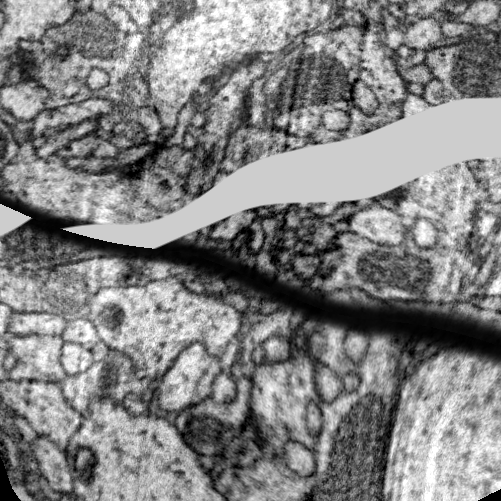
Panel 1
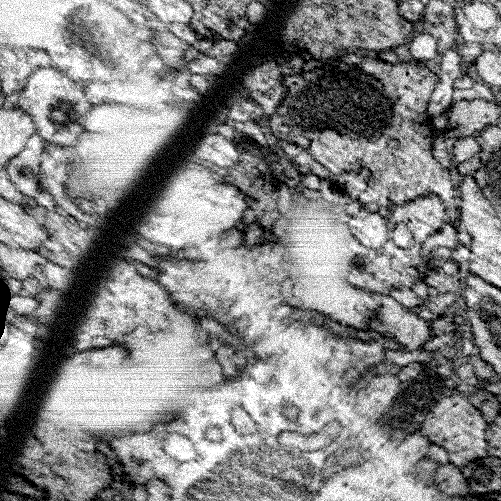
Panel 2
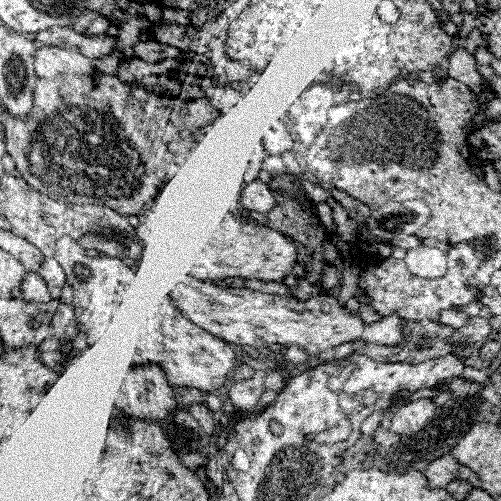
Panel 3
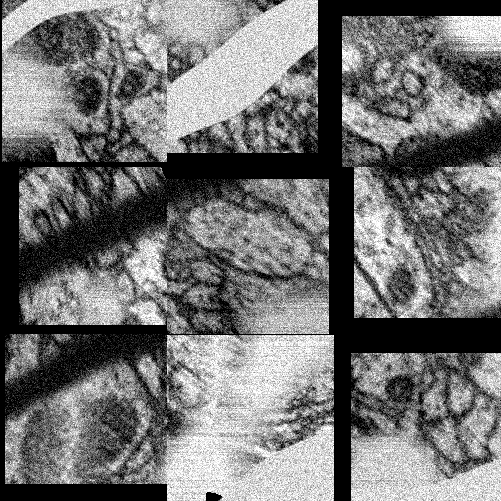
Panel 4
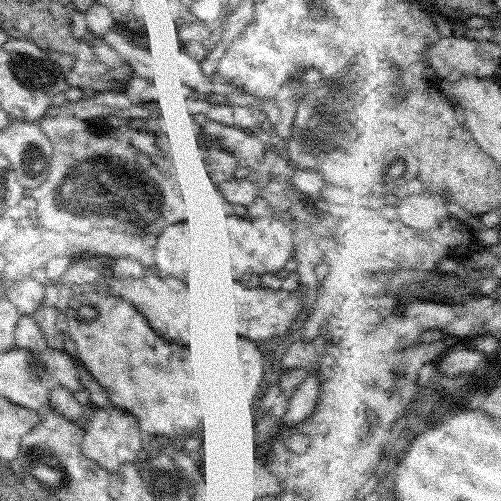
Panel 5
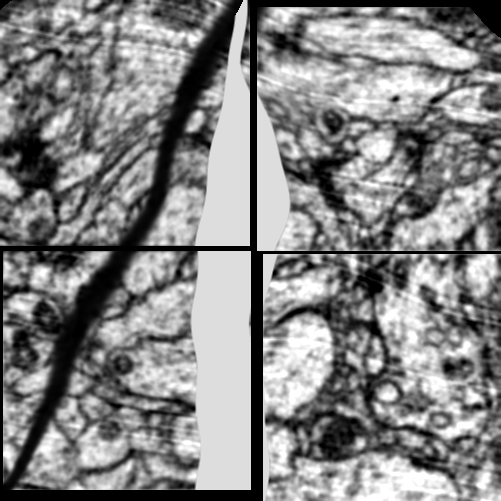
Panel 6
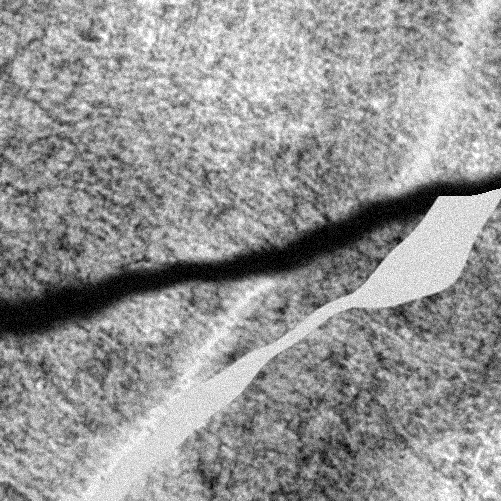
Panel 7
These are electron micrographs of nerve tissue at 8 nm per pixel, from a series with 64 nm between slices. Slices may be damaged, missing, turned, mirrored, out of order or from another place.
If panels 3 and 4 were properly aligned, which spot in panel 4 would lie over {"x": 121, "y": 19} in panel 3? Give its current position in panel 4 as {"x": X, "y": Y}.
{"x": 272, "y": 124}

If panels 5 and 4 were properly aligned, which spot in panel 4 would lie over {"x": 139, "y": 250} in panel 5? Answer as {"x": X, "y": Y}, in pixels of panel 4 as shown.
{"x": 323, "y": 268}

